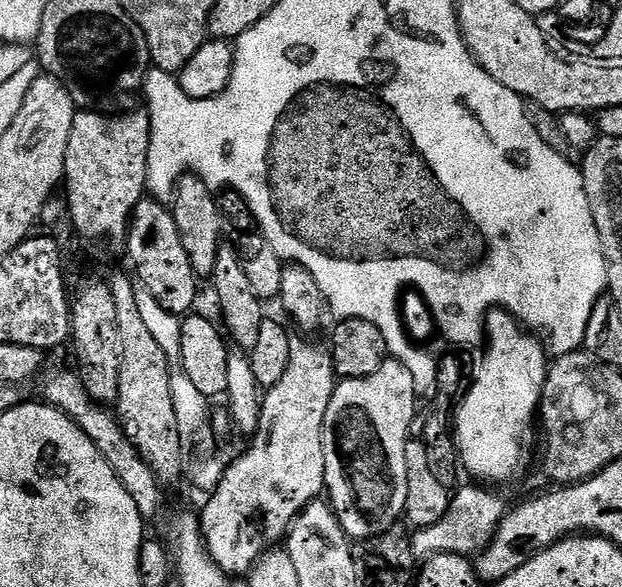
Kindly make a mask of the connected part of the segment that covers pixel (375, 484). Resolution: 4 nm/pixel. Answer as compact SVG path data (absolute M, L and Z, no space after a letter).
M389 358L366 378L340 380L330 406L326 406L322 434L326 458L324 486L349 541L383 537L383 532L404 515L408 483L406 446L416 416L416 395L414 374L400 361Z

